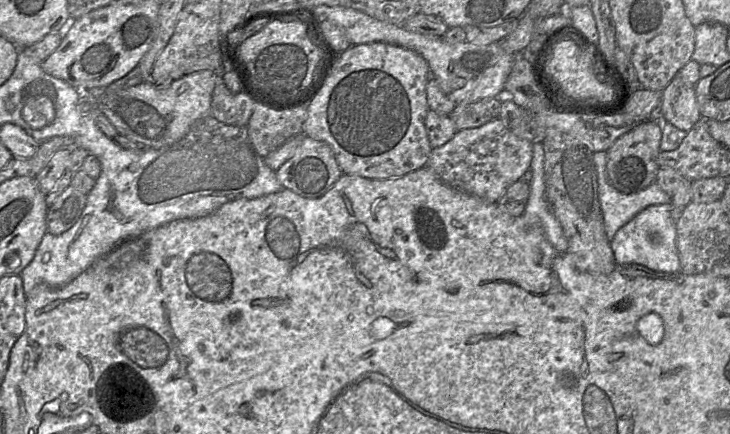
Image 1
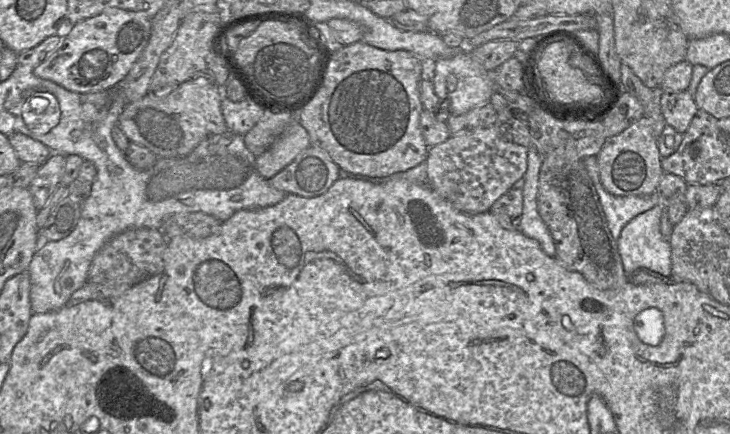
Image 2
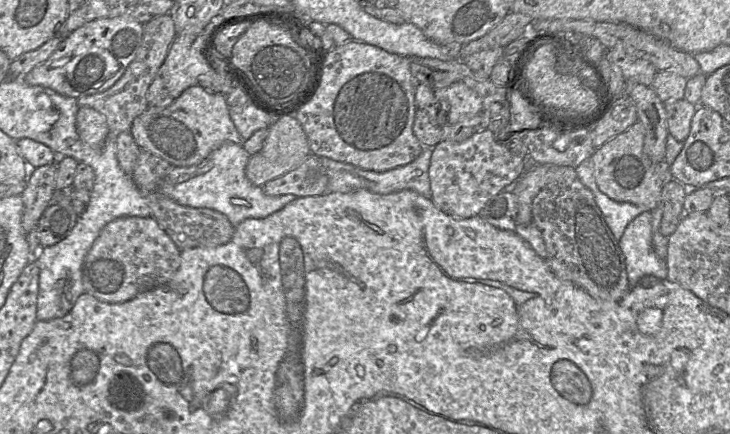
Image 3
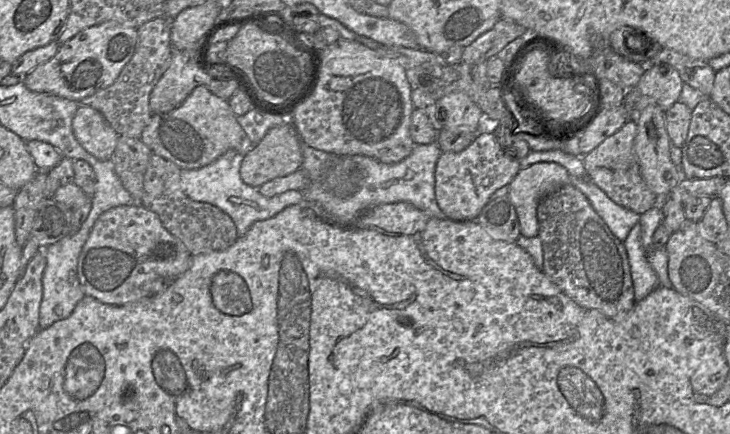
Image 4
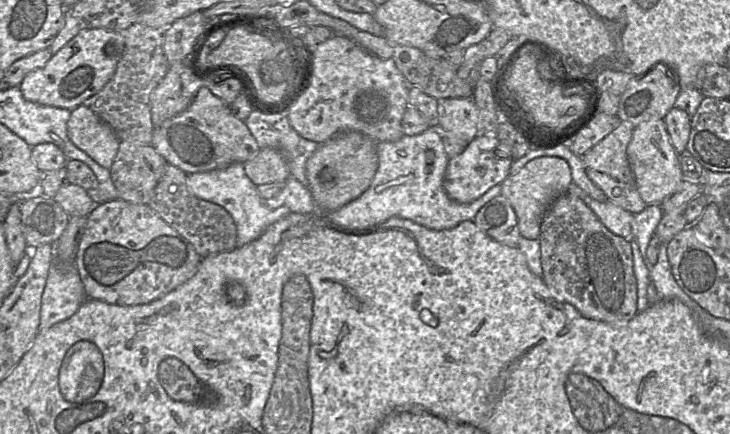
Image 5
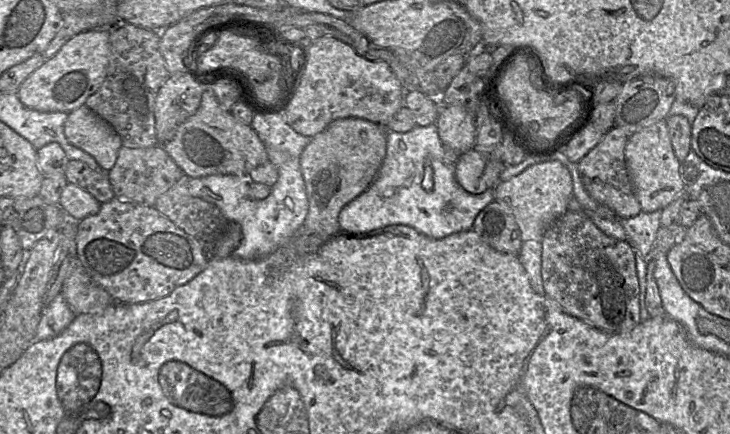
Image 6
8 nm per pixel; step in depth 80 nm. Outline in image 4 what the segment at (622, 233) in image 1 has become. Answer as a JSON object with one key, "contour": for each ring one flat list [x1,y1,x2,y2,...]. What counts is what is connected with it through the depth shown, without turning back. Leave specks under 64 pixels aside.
{"contour":[[639,222,633,226,623,243,628,255,635,302,639,302,659,285,657,275,649,264,647,252,642,245]]}

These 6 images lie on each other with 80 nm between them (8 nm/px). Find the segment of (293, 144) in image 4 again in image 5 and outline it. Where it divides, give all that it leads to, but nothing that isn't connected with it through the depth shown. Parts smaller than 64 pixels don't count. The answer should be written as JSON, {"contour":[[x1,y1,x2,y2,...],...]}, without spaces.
{"contour":[[261,148,259,153,244,164,245,173,257,186,282,182,291,176,285,157,276,149]]}

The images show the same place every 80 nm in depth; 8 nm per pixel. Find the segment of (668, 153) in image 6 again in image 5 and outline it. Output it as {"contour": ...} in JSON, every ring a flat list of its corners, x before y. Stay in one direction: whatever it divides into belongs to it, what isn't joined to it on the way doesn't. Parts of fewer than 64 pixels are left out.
{"contour":[[652,119,635,126,627,157,637,189,647,205,660,205,684,180,679,154,673,147,663,119]]}

